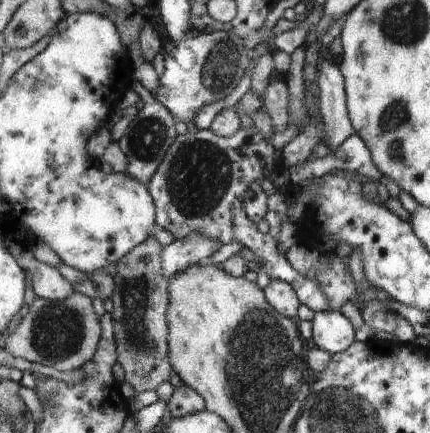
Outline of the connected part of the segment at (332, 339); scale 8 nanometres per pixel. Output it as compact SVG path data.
M339 310L317 312L311 322L312 345L331 356L348 351L356 343L356 328Z

